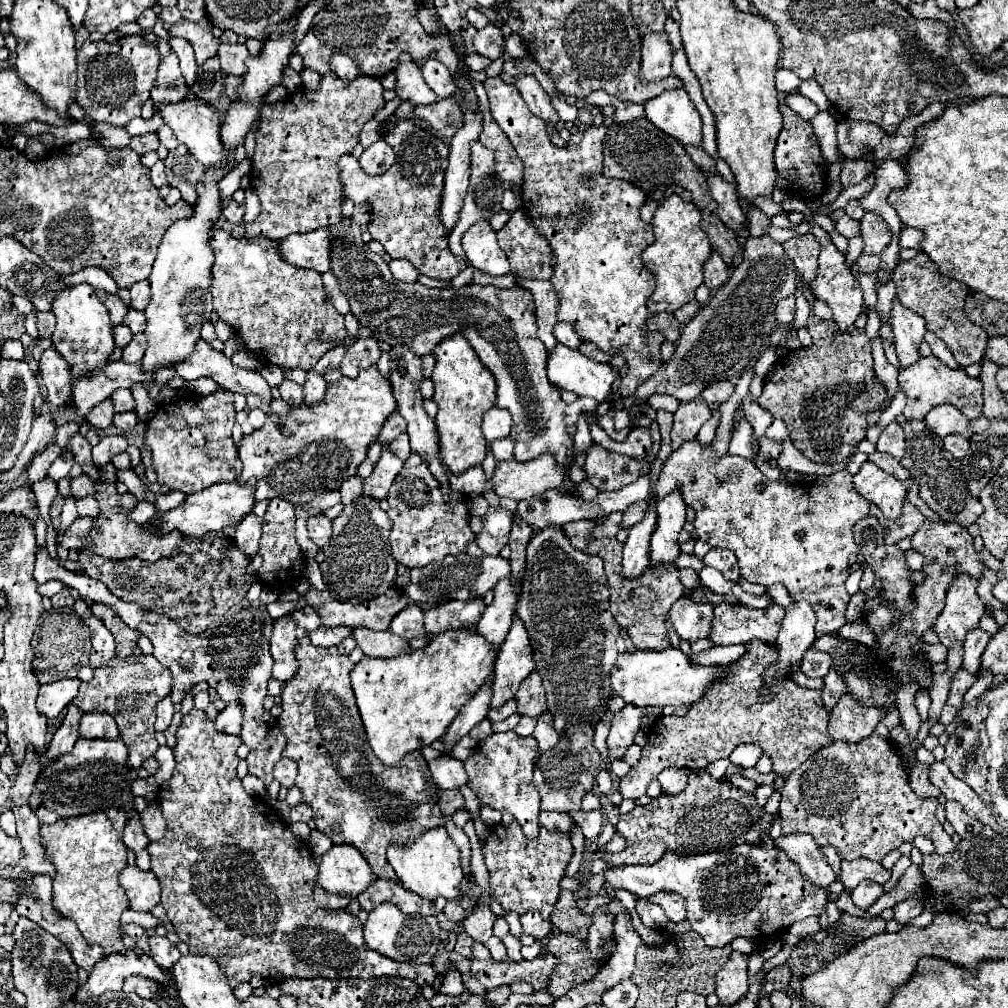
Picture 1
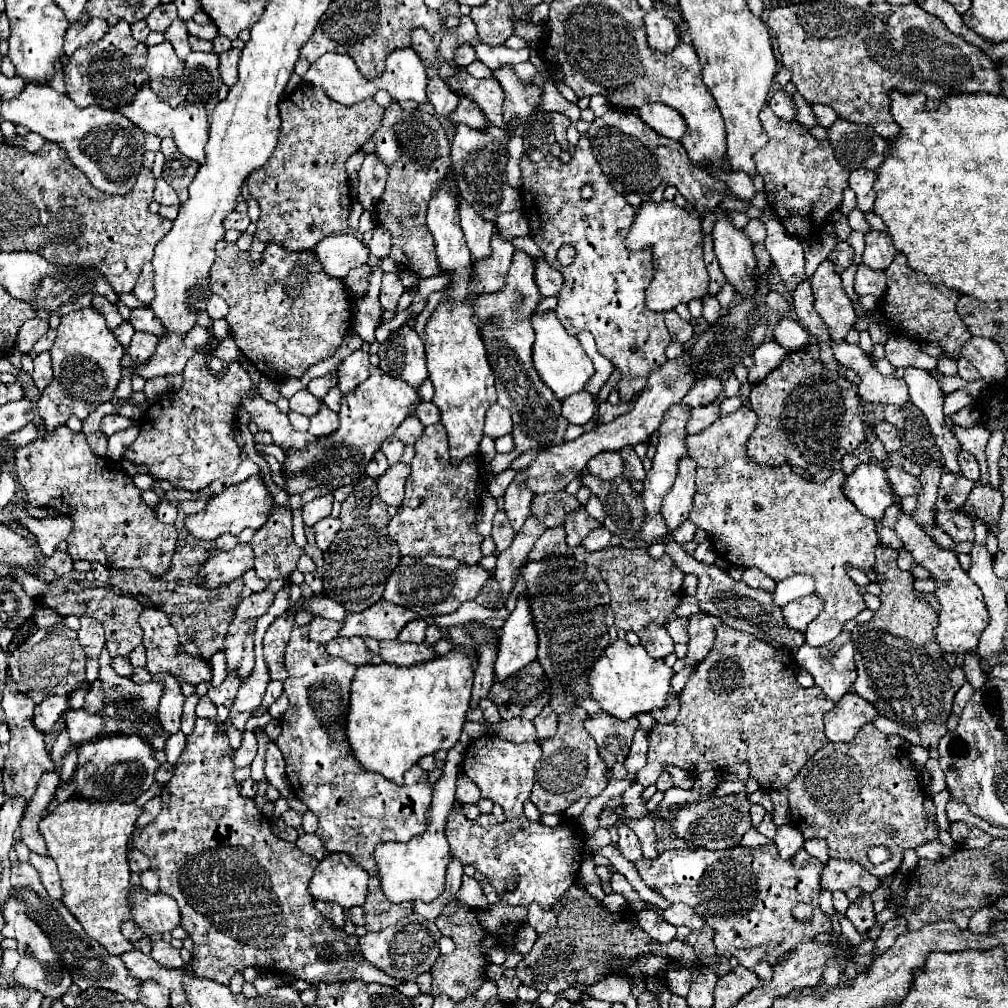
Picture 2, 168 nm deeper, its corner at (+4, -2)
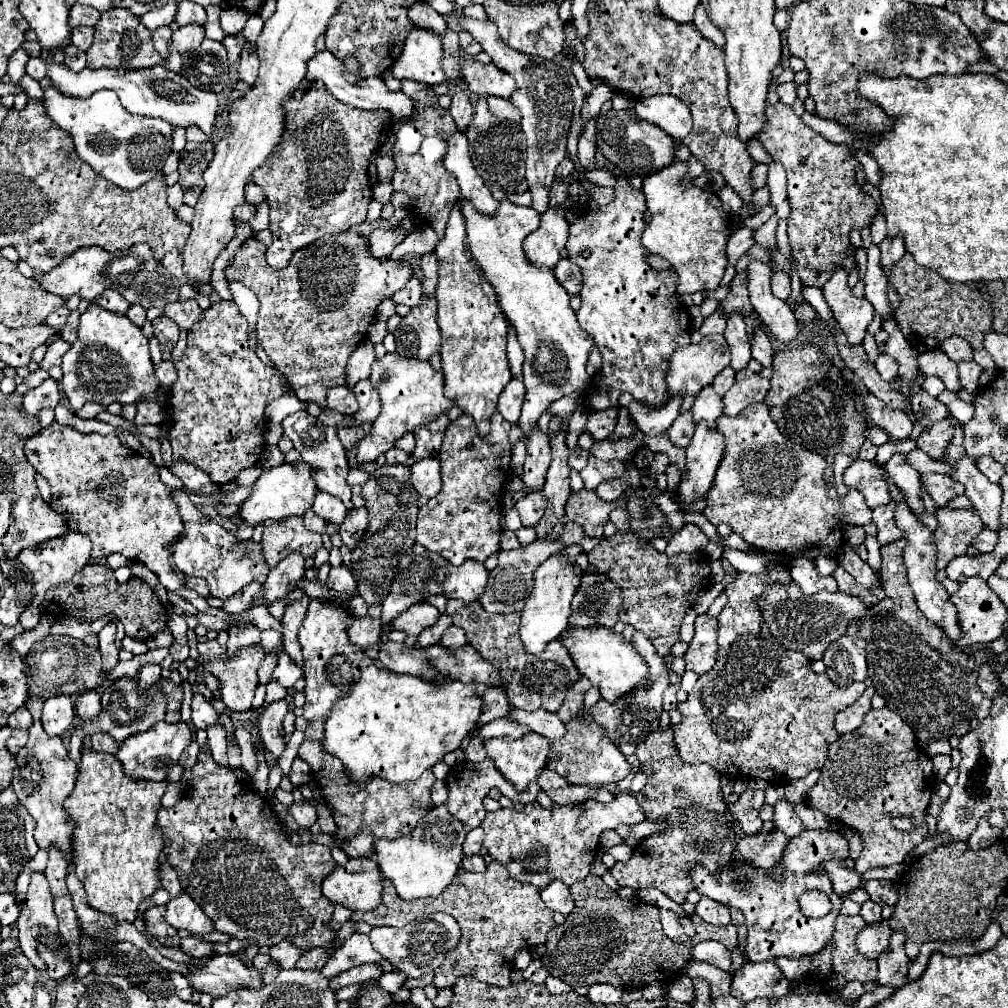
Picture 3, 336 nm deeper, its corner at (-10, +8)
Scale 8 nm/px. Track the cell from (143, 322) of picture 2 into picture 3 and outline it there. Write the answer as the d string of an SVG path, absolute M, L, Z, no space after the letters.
M185 300L185 302L173 302L165 306L165 316L175 320L179 328L189 330L195 322L201 320L203 310L199 308L197 300Z

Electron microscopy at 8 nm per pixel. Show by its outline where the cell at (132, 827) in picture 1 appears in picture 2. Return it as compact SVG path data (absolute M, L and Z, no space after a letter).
M129 848L129 866L133 872L143 872L149 868L149 860L135 848Z

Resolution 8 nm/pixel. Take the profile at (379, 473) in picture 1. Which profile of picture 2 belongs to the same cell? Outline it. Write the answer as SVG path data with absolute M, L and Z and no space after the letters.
M397 462L393 466L389 466L379 478L377 478L377 490L379 490L379 498L387 504L387 506L399 506L403 500L403 488L405 488L405 480L411 472L409 464Z

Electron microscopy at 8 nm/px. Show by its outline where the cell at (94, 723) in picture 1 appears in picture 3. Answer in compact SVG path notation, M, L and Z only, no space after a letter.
M83 692L83 696L77 696L75 710L81 720L95 718L101 712L101 696L97 692Z

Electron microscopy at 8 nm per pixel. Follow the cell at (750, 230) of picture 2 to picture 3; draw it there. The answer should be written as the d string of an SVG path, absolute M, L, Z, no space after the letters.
M739 228L735 234L731 234L727 242L728 265L720 286L727 286L731 283L731 280L736 274L735 265L737 264L737 260L739 260L753 244L755 244L755 240L753 240L753 230L749 230L749 228Z

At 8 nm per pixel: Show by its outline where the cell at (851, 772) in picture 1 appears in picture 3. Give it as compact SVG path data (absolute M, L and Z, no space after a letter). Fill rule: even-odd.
M881 708L867 712L855 732L839 736L839 740L829 746L819 782L807 792L805 804L861 834L863 850L855 862L855 870L865 874L869 868L903 862L905 856L929 836L923 818L935 784L931 758L921 752L913 730L907 728L897 712ZM895 816L913 818L913 830L897 830L891 824Z

